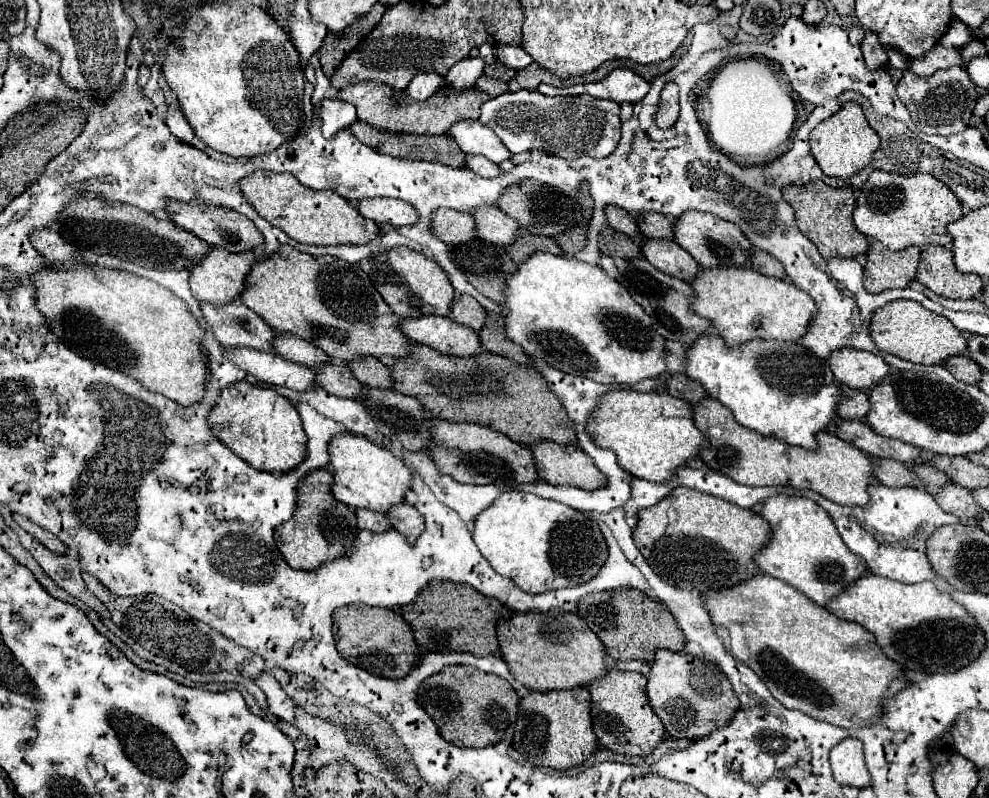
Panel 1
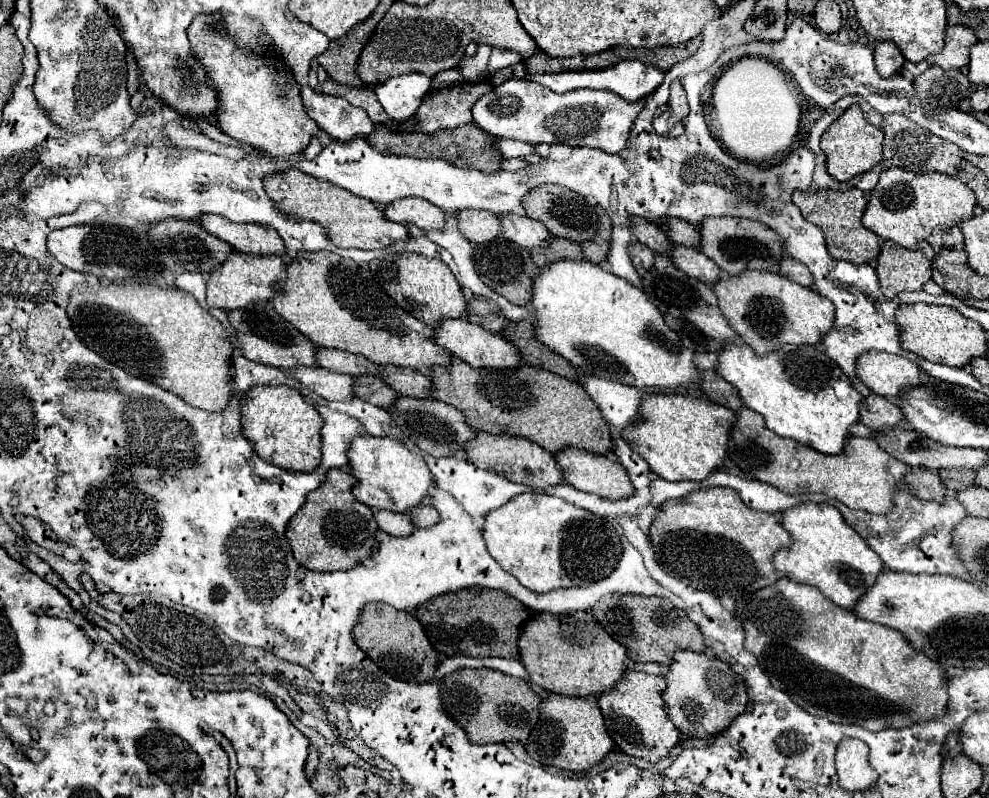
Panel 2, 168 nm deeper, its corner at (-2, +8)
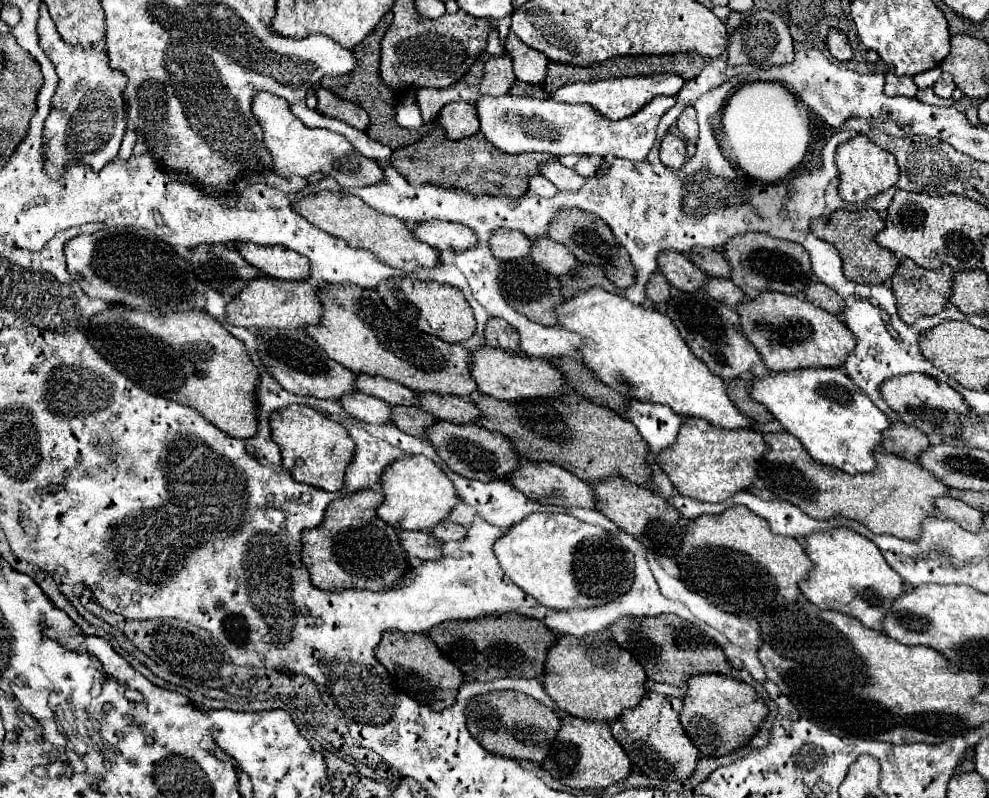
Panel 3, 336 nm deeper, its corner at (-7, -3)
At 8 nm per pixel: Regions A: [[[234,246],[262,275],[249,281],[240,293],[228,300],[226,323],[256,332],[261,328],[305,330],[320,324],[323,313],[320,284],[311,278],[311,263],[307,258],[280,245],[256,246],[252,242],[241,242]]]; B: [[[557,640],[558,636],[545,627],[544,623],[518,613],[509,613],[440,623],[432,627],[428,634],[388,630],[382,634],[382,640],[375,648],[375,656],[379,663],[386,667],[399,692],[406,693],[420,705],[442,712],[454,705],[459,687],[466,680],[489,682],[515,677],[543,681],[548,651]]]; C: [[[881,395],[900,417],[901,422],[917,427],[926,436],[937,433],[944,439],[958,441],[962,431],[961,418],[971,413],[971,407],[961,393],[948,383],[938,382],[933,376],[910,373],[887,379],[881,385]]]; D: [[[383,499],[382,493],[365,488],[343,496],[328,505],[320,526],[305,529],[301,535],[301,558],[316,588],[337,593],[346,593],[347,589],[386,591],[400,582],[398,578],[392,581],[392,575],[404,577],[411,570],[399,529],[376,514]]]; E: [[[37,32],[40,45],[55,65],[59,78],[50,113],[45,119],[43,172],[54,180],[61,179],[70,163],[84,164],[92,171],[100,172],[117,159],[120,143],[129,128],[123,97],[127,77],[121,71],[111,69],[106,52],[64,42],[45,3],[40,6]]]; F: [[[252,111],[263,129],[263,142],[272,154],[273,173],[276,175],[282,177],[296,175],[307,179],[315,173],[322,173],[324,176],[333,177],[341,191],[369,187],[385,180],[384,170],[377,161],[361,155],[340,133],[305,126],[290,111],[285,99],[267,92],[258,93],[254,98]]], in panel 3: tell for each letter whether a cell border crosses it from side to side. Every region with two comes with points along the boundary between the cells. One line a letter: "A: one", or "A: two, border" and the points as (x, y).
A: two, border (262, 275), (283, 280), (310, 278)
B: two, border (428, 634), (439, 650), (459, 669), (466, 679)
C: one
D: one
E: one
F: one

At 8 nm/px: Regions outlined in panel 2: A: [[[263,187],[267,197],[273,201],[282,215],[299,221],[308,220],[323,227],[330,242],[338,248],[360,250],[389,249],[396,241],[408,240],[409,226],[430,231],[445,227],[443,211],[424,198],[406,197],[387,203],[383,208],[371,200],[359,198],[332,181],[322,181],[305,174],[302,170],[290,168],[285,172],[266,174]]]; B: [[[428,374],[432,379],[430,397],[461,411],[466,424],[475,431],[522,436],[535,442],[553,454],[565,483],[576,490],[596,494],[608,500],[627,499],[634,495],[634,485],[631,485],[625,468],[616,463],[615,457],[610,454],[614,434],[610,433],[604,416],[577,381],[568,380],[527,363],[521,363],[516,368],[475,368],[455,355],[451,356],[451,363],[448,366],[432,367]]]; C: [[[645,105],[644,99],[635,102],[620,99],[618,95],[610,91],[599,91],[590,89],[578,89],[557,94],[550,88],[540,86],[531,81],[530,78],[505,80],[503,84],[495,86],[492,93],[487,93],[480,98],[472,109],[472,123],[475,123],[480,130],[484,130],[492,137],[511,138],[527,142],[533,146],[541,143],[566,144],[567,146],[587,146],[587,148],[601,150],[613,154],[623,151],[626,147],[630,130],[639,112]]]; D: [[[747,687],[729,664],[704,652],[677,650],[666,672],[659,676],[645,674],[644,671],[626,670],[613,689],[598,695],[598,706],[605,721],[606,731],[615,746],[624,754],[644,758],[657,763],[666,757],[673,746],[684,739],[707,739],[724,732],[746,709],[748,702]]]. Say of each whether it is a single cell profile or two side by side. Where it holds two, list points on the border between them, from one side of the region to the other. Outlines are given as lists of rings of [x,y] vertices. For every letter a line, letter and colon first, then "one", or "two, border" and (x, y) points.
A: two, border (381, 208), (381, 211), (389, 219), (405, 225)
B: two, border (552, 453), (570, 445), (595, 453), (609, 454)
C: one
D: two, border (663, 676), (665, 687), (660, 697), (664, 710), (679, 732), (679, 736), (683, 739)

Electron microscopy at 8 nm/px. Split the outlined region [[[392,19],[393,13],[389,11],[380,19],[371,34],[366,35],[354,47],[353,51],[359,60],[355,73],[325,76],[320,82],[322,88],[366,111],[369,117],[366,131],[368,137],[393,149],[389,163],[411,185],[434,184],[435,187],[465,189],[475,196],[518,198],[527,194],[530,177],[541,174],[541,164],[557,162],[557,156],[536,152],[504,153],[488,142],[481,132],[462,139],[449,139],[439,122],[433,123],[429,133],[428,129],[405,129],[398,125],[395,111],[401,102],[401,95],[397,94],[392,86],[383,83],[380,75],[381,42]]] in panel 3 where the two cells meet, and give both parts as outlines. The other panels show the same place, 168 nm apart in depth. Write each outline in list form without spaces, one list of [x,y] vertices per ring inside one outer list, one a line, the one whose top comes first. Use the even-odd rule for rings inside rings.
[[[389,11],[388,14],[384,15],[383,19],[380,19],[376,27],[371,31],[371,34],[366,35],[354,47],[353,51],[355,52],[355,56],[357,56],[357,60],[359,60],[355,73],[325,76],[320,85],[322,88],[332,91],[339,99],[344,99],[344,101],[354,103],[357,107],[364,109],[369,117],[369,125],[366,131],[368,137],[395,150],[416,143],[418,139],[427,135],[428,129],[405,129],[405,127],[398,125],[395,111],[401,102],[401,95],[397,94],[392,86],[383,83],[381,79],[381,42],[392,19],[393,13]]]
[[[439,122],[433,123],[432,130],[413,143],[401,149],[395,149],[390,156],[391,164],[404,179],[411,185],[419,186],[434,184],[435,187],[465,189],[475,196],[503,196],[518,198],[529,191],[529,179],[534,175],[541,174],[540,166],[546,162],[557,162],[557,156],[549,153],[527,152],[520,154],[508,154],[500,151],[485,139],[483,133],[478,132],[471,137],[462,139],[449,139],[446,131]]]

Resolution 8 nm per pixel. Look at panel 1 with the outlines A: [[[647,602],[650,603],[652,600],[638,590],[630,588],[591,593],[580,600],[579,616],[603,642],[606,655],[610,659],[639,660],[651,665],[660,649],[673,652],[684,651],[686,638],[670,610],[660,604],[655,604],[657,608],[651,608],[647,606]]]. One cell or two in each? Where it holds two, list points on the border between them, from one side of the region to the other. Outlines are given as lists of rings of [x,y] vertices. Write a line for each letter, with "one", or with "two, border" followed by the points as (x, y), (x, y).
A: one

